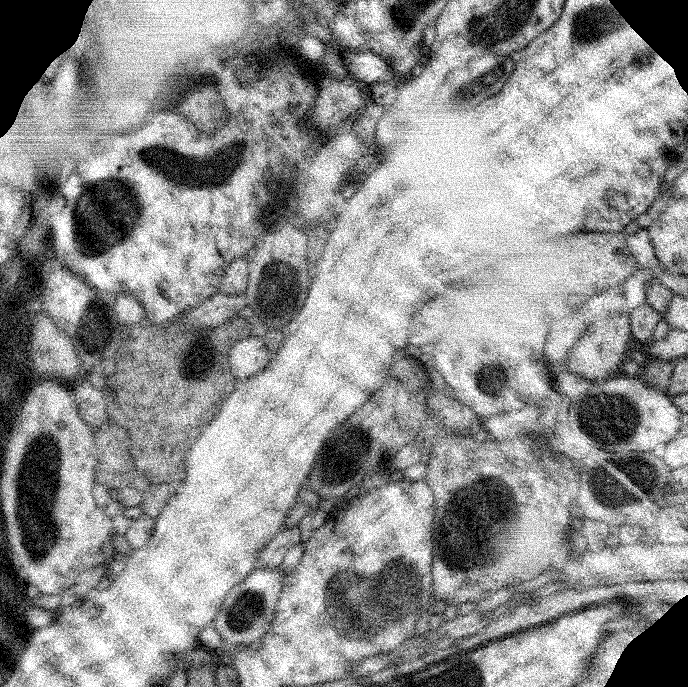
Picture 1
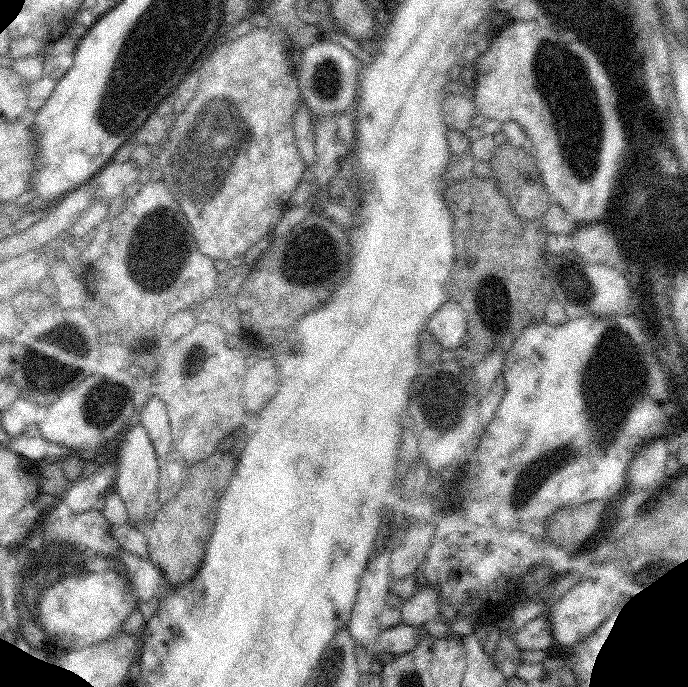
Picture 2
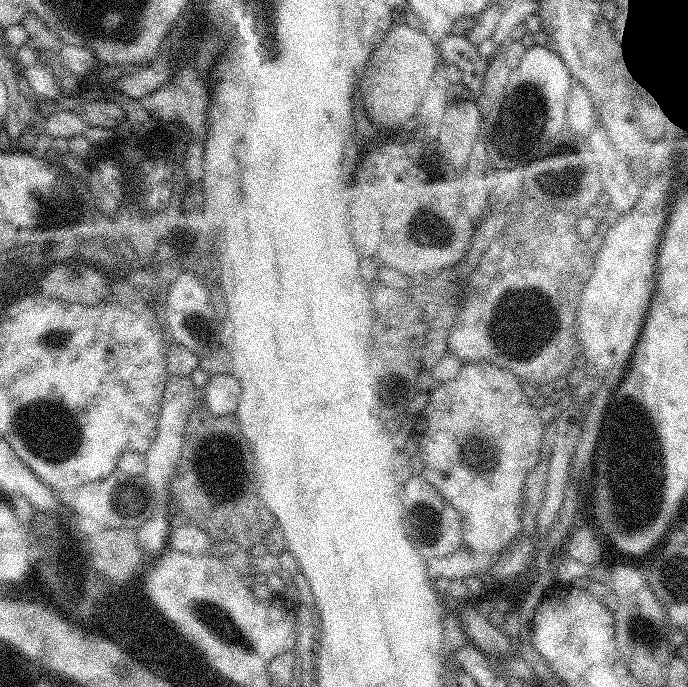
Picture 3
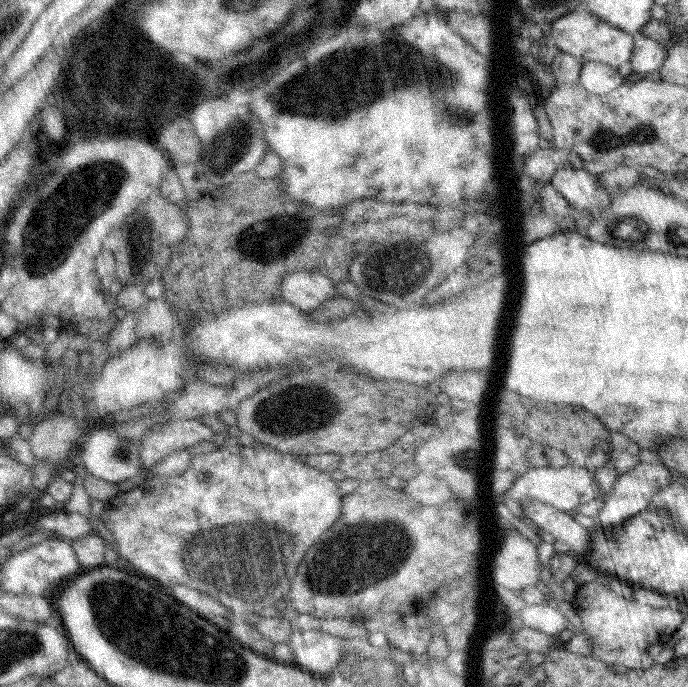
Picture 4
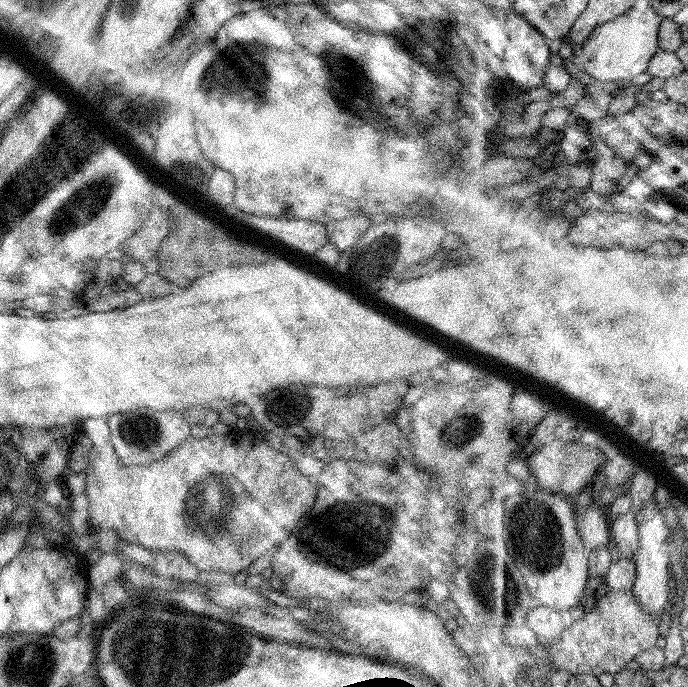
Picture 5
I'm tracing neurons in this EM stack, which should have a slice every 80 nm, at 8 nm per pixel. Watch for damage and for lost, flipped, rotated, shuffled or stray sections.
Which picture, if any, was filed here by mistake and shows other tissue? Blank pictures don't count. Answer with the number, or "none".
none

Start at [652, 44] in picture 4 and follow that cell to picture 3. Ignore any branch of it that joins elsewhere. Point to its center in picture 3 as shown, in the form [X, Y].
[10, 5]

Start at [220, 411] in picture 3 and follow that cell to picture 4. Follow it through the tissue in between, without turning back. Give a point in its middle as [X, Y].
[303, 290]

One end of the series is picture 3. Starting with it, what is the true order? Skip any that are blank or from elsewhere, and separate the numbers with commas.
3, 5, 1, 2, 4

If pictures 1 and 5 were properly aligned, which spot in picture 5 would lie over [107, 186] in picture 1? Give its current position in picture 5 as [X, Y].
[258, 53]

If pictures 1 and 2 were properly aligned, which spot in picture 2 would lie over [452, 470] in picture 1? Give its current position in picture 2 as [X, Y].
[197, 277]

